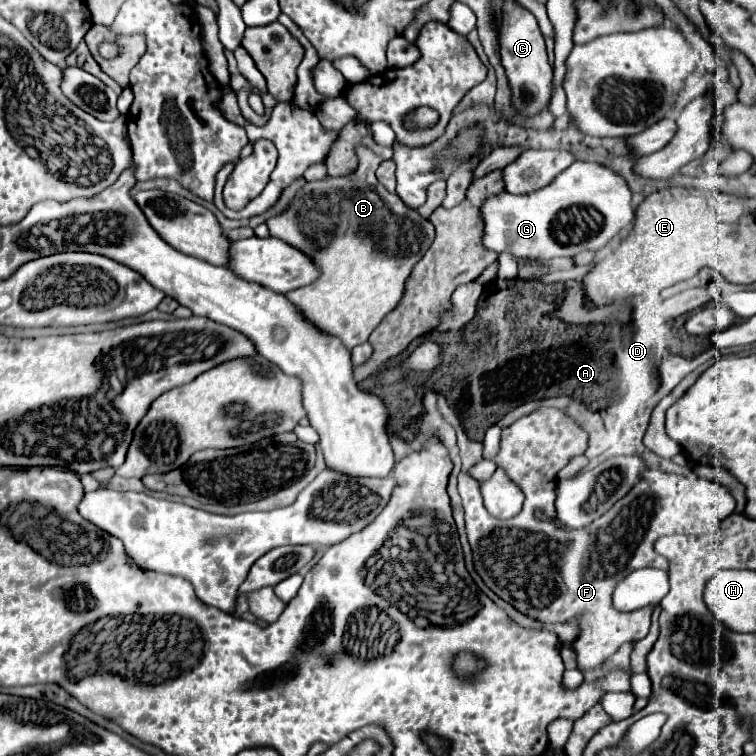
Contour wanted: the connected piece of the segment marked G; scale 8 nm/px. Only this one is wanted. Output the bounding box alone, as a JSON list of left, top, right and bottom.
[480,162,634,260]

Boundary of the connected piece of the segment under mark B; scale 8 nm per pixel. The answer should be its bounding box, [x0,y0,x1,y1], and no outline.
[268,146,434,350]

